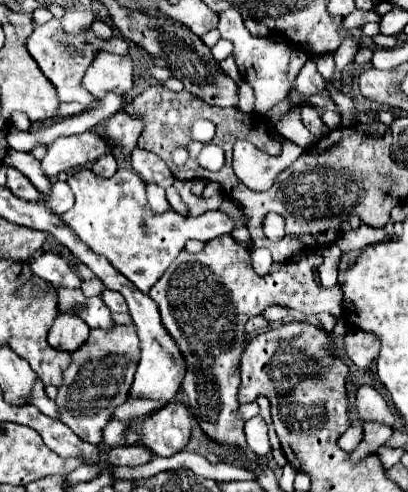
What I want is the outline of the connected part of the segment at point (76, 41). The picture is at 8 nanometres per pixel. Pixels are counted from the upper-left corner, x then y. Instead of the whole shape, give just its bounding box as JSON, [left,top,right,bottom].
[27,19,129,105]

